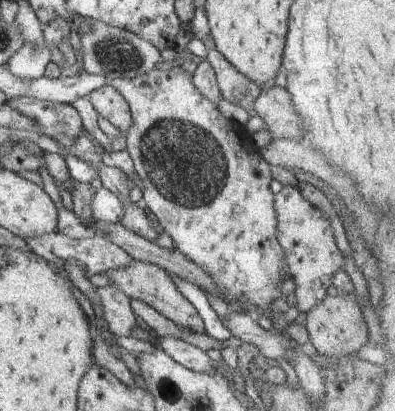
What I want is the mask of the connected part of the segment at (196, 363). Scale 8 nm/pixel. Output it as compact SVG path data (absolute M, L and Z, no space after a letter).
M164 336L158 339L163 350L174 361L180 363L188 369L193 369L197 372L209 372L214 368L214 361L205 351L194 346L181 338L174 336Z

